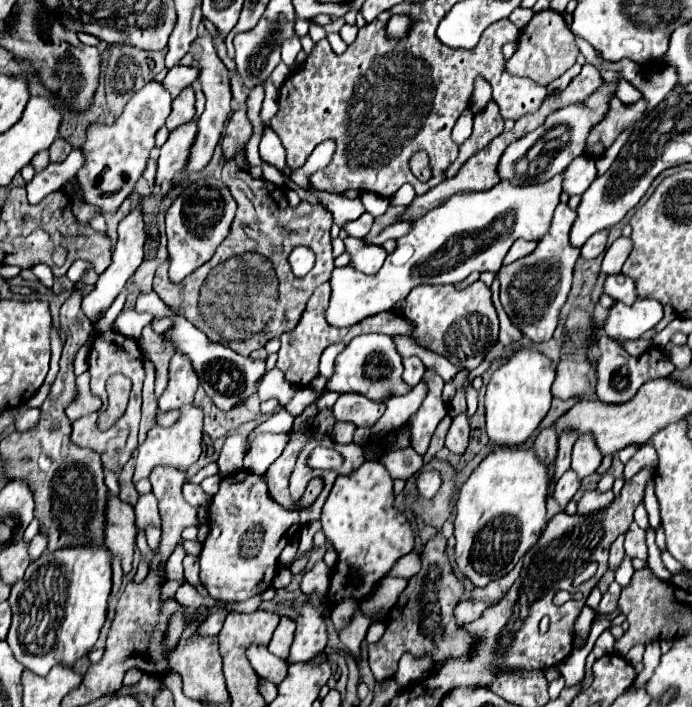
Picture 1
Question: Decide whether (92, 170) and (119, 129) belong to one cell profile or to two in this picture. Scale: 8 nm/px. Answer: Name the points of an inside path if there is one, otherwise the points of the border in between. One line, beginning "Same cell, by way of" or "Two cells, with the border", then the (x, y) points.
Same cell, by way of (111, 146)

